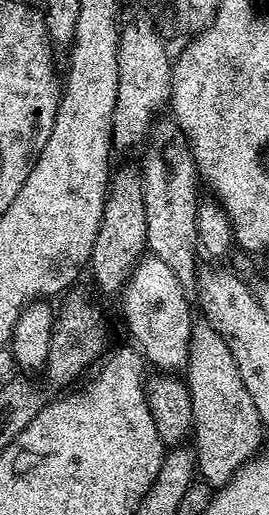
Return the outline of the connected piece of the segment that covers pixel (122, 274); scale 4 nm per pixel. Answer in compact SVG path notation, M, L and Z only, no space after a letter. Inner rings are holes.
M135 170L114 174L105 197L105 208L101 218L101 228L95 237L93 246L93 279L105 295L116 296L129 280L129 274L135 270L146 254L147 221L144 217L144 189L142 176Z

